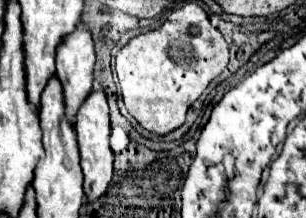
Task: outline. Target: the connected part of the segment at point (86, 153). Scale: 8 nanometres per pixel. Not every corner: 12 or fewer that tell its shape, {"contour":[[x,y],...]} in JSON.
{"contour":[[92,90],[76,112],[84,194],[112,180],[108,100]]}

